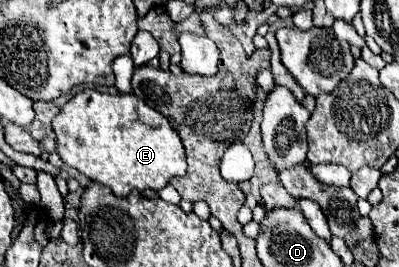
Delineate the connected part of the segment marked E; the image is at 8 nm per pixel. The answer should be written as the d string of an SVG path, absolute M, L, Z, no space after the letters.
M84 89L60 109L52 129L62 161L92 181L110 187L116 197L126 197L134 187L158 191L172 177L186 173L184 145L174 127L132 93L108 95Z

